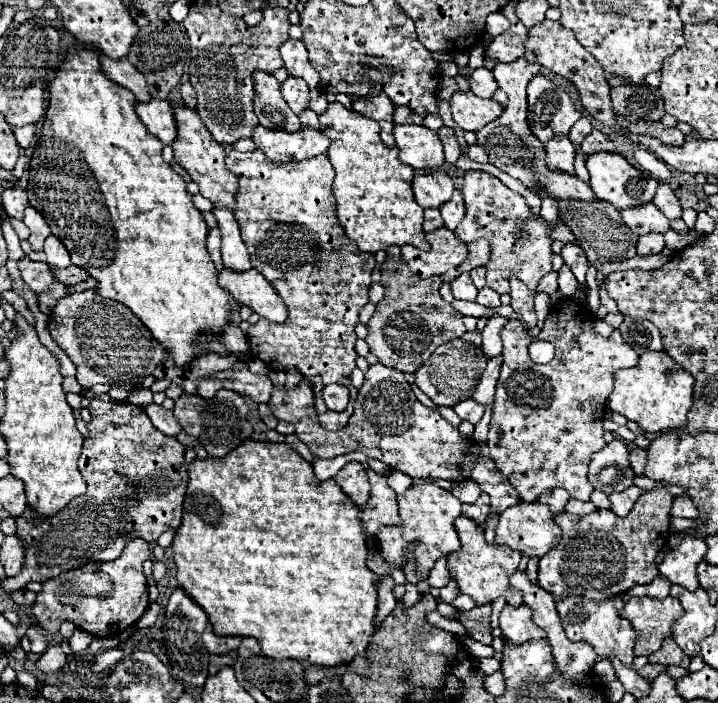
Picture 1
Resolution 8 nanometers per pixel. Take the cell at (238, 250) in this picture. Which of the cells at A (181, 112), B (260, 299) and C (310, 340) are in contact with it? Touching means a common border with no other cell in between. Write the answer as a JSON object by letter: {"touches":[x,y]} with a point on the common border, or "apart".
{"A":{"touches":[224,207]},"B":{"touches":[236,270]},"C":{"touches":[242,238]}}

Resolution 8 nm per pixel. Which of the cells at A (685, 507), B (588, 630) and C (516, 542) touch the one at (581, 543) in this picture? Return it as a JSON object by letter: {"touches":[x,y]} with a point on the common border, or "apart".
{"A":{"touches":[670,507]},"B":{"touches":[589,598]},"C":{"touches":[560,536]}}

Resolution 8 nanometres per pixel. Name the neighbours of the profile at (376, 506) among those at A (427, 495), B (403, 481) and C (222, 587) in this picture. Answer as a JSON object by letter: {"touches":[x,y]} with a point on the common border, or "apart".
{"A":{"touches":[399,517]},"B":{"touches":[391,486]},"C":{"touches":[361,519]}}

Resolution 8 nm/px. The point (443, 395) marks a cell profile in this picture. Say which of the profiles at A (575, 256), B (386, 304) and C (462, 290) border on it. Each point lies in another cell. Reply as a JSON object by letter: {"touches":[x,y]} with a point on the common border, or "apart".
{"A":"apart","B":{"touches":[434,351]},"C":"apart"}

